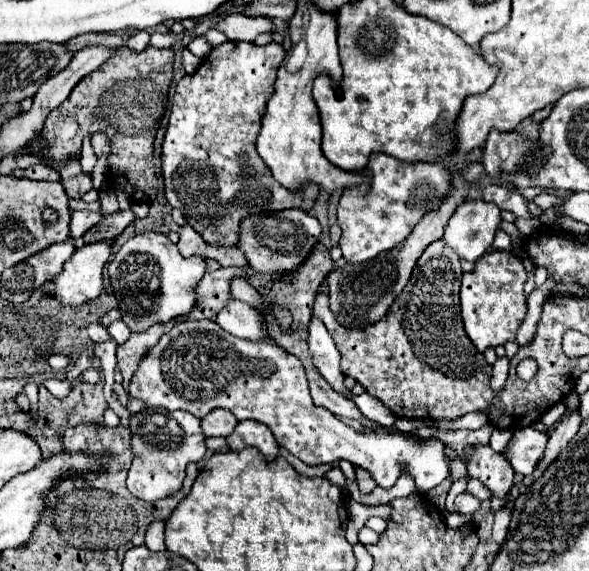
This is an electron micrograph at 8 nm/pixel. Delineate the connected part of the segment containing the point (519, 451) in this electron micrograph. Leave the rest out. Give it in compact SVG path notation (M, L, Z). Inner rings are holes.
M524 427L522 431L514 431L512 443L504 449L504 455L510 459L510 465L516 473L530 475L534 471L534 463L538 463L544 455L548 443L548 435L534 429Z

